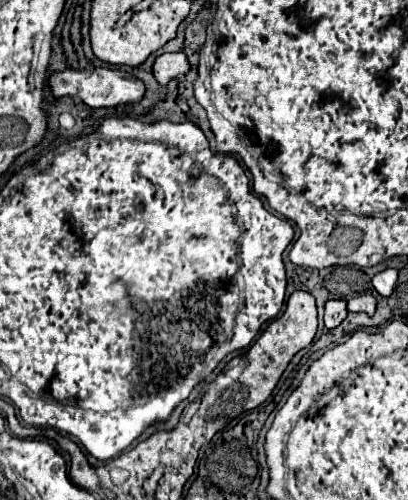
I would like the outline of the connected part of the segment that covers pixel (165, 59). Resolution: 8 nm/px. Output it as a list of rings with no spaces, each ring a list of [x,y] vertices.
[[[182,51],[180,53],[164,53],[152,65],[152,73],[160,85],[166,85],[168,81],[172,81],[178,75],[186,75],[188,69],[190,69],[190,63]]]

